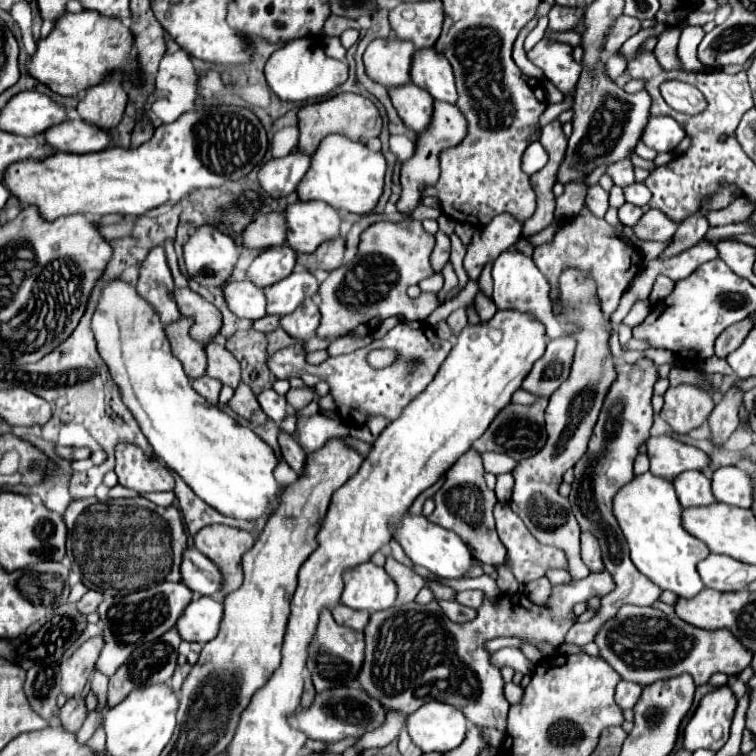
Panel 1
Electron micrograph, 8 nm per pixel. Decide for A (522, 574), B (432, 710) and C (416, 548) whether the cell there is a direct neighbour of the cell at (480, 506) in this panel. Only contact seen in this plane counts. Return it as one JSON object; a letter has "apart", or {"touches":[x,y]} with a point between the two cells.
{"A":{"touches":[495,525]},"B":"apart","C":{"touches":[455,534]}}

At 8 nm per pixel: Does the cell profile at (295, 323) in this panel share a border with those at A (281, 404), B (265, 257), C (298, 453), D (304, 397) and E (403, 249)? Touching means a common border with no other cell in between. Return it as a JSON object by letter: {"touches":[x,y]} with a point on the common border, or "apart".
{"A":"apart","B":"apart","C":"apart","D":"apart","E":{"touches":[320,319]}}

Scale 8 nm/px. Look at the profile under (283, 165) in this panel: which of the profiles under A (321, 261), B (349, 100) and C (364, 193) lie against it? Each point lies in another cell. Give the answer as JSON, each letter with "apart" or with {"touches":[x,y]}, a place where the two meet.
{"A":"apart","B":{"touches":[303,153]},"C":{"touches":[305,173]}}

